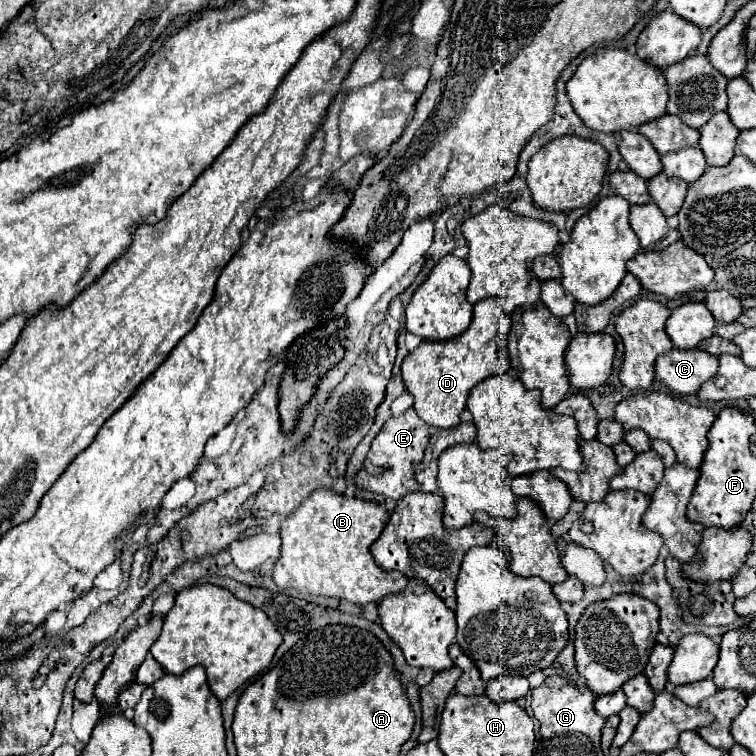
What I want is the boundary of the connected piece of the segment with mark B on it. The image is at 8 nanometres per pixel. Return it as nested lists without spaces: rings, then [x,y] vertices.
[[[328,489],[314,491],[294,511],[294,515],[282,523],[282,529],[280,529],[282,555],[274,567],[274,575],[272,575],[274,583],[280,589],[298,589],[298,591],[306,591],[310,595],[346,599],[354,605],[378,603],[386,595],[396,595],[396,593],[404,591],[408,581],[402,575],[390,575],[390,573],[382,571],[370,553],[370,545],[380,537],[386,521],[388,521],[388,515],[386,515],[384,507],[378,503],[362,501],[356,497],[348,499],[346,495],[336,495],[334,491],[328,491]]]

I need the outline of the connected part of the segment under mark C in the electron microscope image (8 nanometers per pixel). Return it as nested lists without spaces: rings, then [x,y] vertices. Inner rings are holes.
[[[672,349],[656,359],[656,375],[680,395],[694,395],[702,383],[716,377],[718,357],[700,349]]]

